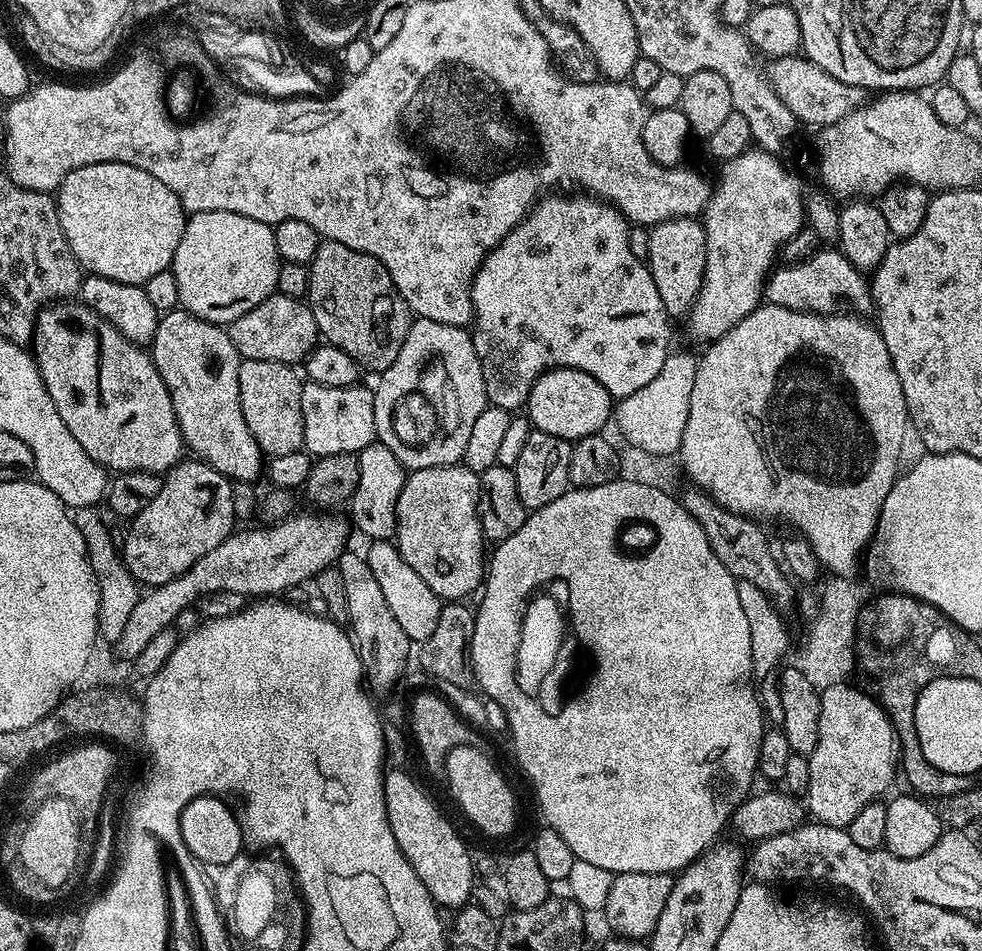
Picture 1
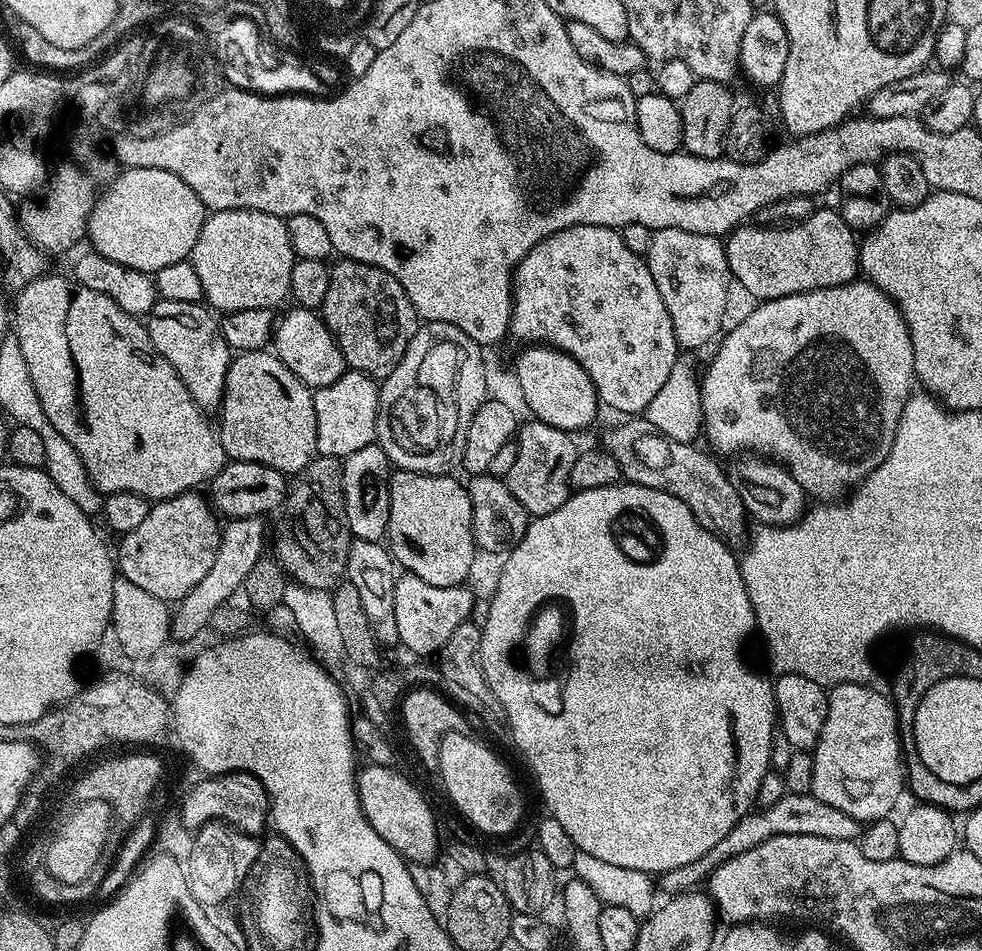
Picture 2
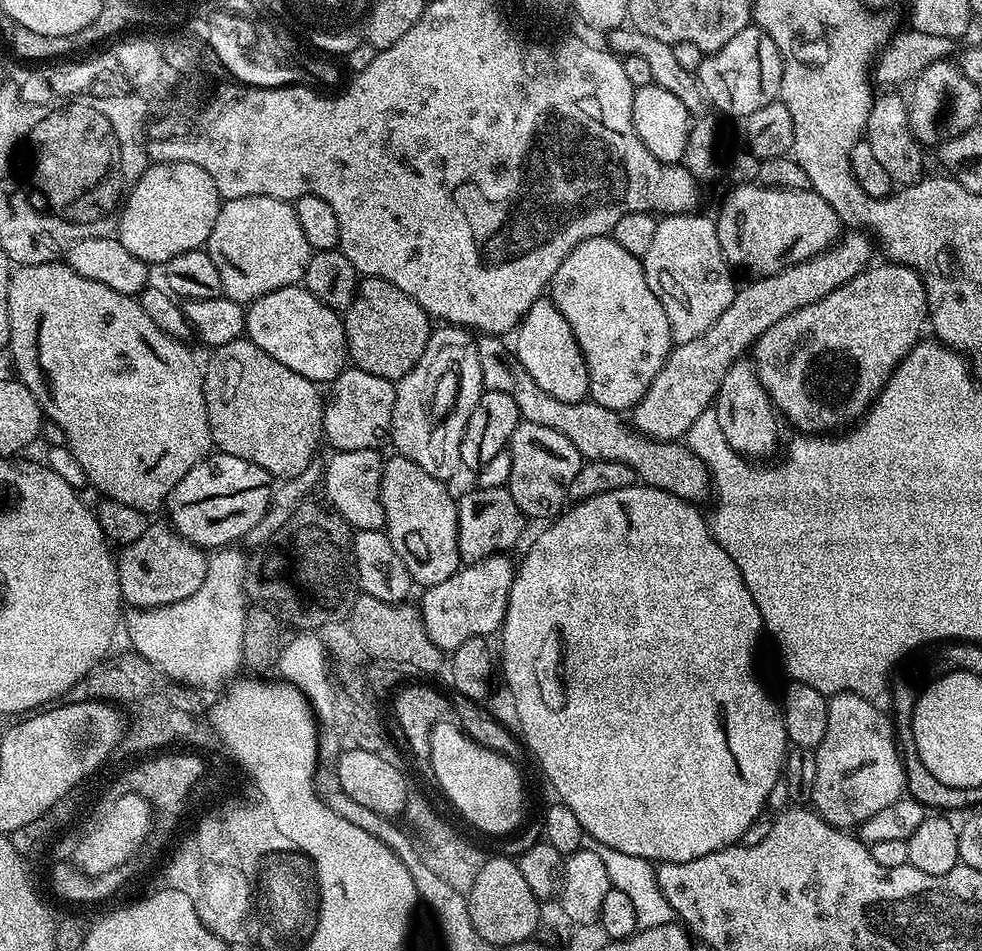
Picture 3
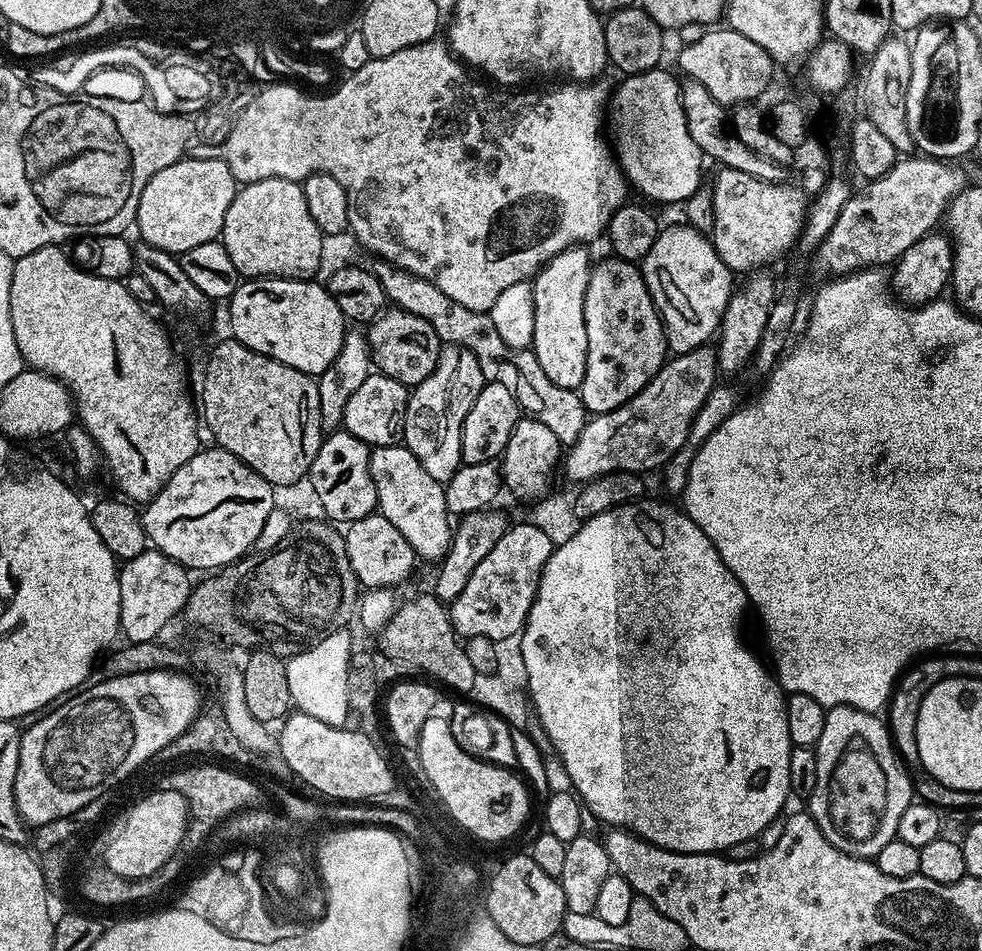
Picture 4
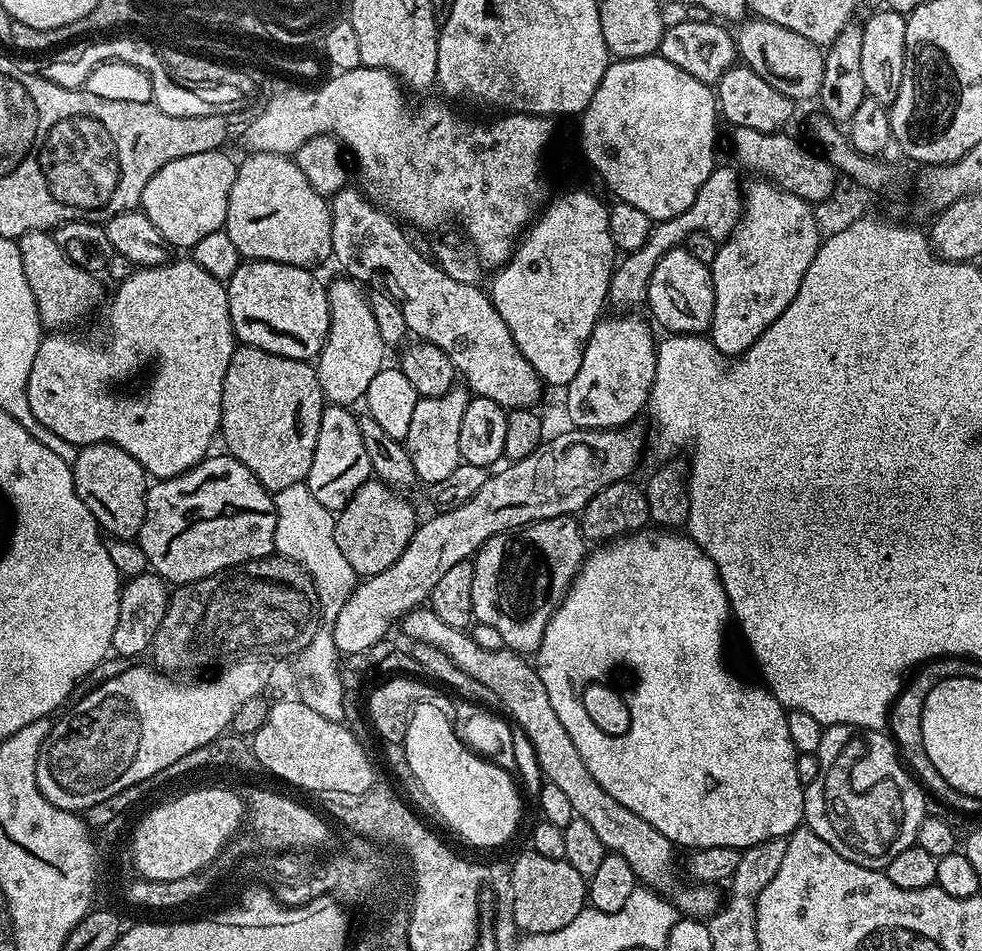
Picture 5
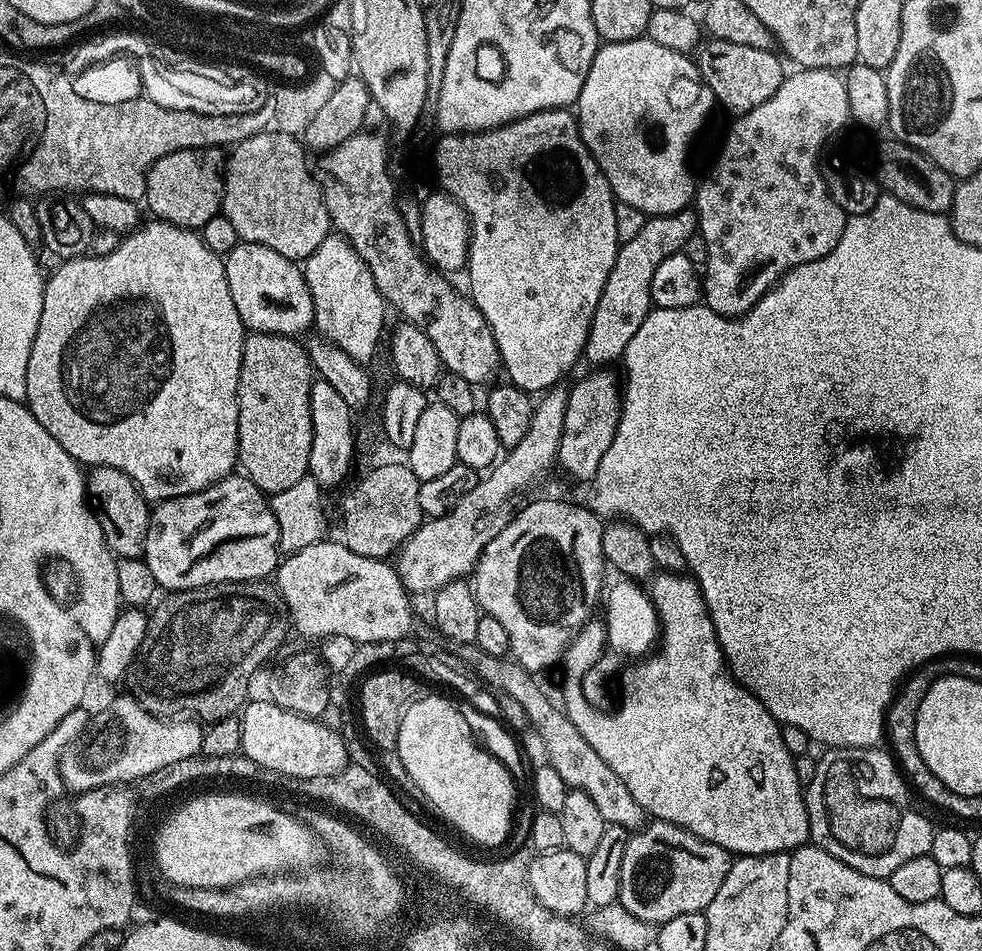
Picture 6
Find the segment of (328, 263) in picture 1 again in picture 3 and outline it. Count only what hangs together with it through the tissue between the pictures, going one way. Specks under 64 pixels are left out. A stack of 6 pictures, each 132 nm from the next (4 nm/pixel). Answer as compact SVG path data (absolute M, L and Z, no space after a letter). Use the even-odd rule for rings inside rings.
M365 276L356 285L356 297L342 313L344 333L348 343L348 360L366 374L378 374L378 378L398 382L422 358L426 342L434 328L428 313L398 286L377 276Z

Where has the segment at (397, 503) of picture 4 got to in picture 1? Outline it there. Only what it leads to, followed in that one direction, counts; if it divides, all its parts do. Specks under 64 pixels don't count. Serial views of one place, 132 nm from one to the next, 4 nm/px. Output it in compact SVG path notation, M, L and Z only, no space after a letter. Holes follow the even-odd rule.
M447 464L433 468L417 468L404 477L402 494L398 494L396 507L396 549L414 569L414 574L434 590L444 602L460 602L481 587L486 576L484 531L480 525L480 477L460 464Z

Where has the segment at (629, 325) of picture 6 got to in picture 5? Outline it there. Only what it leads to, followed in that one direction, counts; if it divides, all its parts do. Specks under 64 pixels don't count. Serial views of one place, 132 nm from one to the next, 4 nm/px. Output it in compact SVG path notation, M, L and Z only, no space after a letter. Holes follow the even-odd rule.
M717 166L713 168L710 178L702 182L702 190L698 190L698 198L690 202L690 210L682 210L669 220L658 220L653 223L650 238L638 246L638 250L627 253L612 269L607 303L616 310L636 310L648 298L648 283L654 274L654 266L670 250L681 247L684 239L691 232L705 232L718 242L728 239L728 235L736 228L742 211L742 184L736 181L736 172L732 168Z

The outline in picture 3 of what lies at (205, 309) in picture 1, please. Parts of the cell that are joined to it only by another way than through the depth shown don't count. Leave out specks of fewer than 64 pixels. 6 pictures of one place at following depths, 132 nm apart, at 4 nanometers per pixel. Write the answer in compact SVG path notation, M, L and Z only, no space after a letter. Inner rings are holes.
M251 196L221 203L206 251L218 266L224 295L237 302L251 302L279 288L299 285L314 249L306 242L298 214L289 201Z

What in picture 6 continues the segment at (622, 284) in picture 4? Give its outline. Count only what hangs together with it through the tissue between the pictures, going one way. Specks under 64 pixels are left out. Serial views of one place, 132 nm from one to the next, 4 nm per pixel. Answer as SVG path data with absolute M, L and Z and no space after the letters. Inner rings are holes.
M592 370L576 385L568 388L566 402L566 418L560 439L560 449L556 455L558 468L576 480L590 482L596 477L598 462L602 462L602 454L610 450L610 442L614 442L614 434L618 430L622 384L612 370Z

